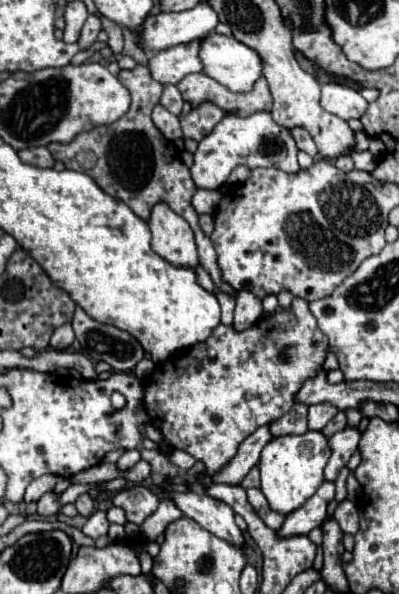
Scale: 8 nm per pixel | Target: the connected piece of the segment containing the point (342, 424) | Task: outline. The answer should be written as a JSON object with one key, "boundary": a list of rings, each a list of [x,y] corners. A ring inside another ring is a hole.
{"boundary":[[[338,411],[336,413],[336,417],[322,429],[322,433],[326,435],[326,437],[332,437],[336,431],[342,431],[342,429],[346,429],[346,425],[348,425],[348,419],[346,419],[346,413],[344,411]]]}

